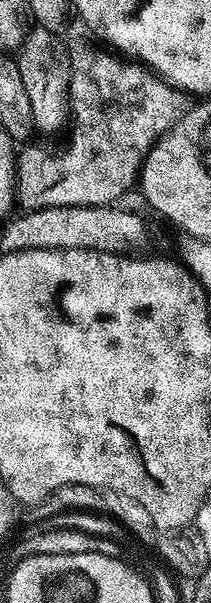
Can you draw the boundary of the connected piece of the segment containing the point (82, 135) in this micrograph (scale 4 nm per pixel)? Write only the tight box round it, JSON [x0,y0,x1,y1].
[16,44,190,209]

